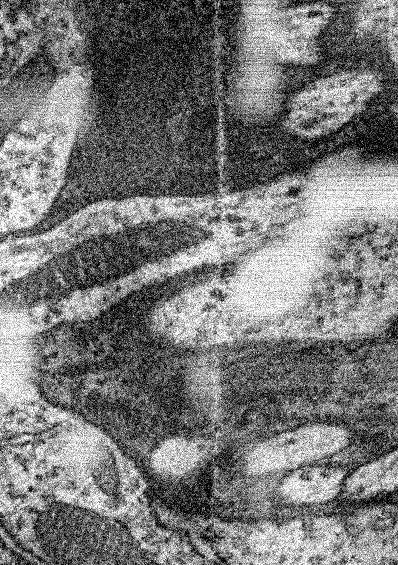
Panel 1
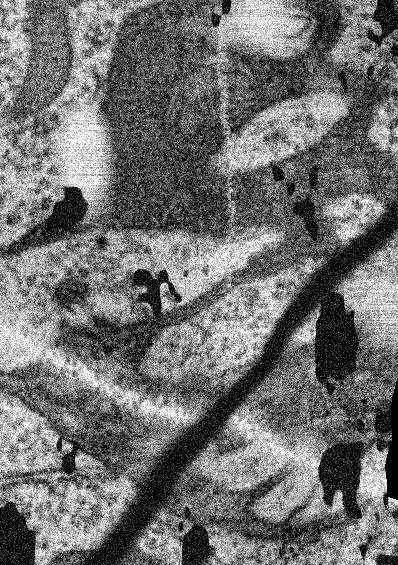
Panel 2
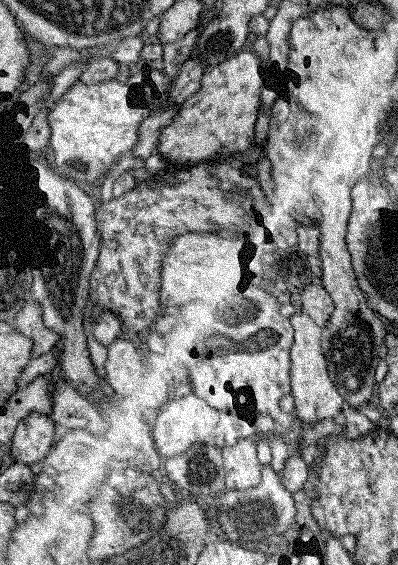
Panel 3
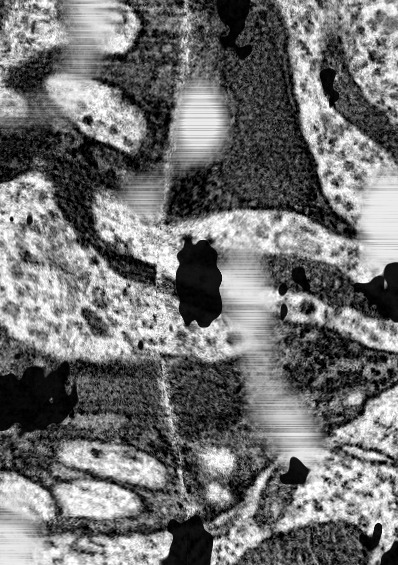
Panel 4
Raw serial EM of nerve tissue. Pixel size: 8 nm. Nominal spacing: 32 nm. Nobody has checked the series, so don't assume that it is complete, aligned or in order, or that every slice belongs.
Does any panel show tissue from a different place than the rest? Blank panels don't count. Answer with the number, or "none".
3

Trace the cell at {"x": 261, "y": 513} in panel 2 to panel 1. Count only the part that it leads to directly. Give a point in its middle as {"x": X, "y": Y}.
{"x": 312, "y": 486}

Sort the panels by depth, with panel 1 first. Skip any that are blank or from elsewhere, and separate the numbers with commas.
1, 4, 2

